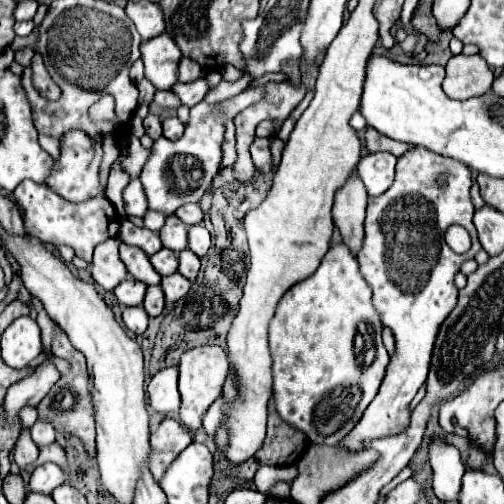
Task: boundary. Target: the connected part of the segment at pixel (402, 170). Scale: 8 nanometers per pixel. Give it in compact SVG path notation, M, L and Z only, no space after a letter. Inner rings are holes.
M416 146L398 158L394 184L384 194L368 198L364 222L366 236L356 258L362 276L374 290L372 302L382 316L382 324L394 332L396 354L390 358L378 396L366 408L360 424L340 442L344 448L360 450L362 440L398 434L408 426L408 404L426 382L438 328L458 300L454 274L464 260L474 258L480 250L476 228L472 224L474 206L470 200L470 186L470 170L464 164ZM440 174L448 174L444 188L438 184ZM450 224L460 224L470 232L472 248L466 254L456 254L446 244L444 232Z

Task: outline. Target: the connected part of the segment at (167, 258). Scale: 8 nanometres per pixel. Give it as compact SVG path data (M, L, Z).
M162 248L154 256L150 256L150 262L160 272L160 276L170 276L178 270L178 256L168 248Z

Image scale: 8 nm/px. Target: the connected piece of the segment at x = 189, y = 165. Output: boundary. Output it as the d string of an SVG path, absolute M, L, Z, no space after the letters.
M202 100L200 104L190 108L190 118L182 138L166 140L162 136L154 142L152 156L140 174L150 210L174 214L176 208L188 202L200 202L202 194L210 190L212 178L222 166L222 142L226 132L224 124L226 118L222 118L220 104L208 104L206 100Z

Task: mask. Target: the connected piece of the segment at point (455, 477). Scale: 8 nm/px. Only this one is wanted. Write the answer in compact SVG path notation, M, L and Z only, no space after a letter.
M434 440L430 446L430 464L434 470L434 494L438 500L456 500L460 492L460 480L464 474L464 466L460 460L458 448L444 444L440 440Z

